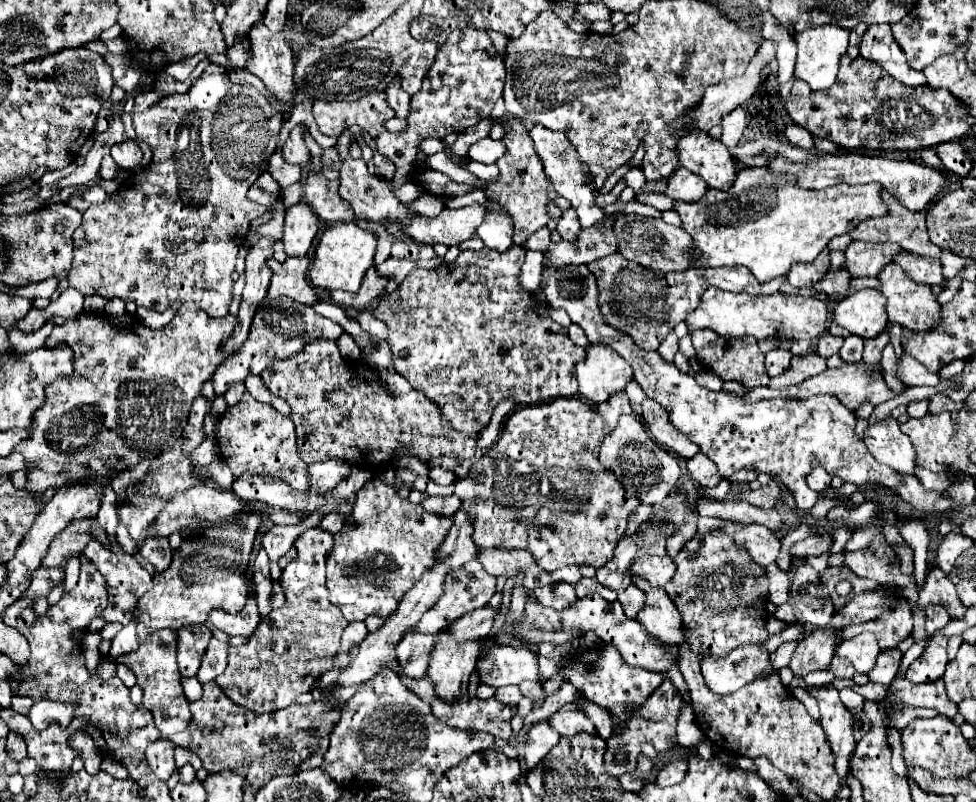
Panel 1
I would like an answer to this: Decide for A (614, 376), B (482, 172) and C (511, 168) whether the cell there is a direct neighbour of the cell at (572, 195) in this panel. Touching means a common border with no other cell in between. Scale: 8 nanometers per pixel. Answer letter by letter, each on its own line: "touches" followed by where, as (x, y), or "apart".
A: apart
B: apart
C: touches (537, 155)

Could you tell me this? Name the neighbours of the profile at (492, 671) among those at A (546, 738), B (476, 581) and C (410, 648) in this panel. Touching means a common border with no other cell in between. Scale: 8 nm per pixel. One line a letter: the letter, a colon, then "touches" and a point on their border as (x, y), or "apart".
A: apart
B: apart
C: apart

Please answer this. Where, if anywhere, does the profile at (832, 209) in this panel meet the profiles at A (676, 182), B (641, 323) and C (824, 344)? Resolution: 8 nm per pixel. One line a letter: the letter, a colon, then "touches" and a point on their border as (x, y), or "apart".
A: touches (693, 201)
B: touches (742, 265)
C: apart

